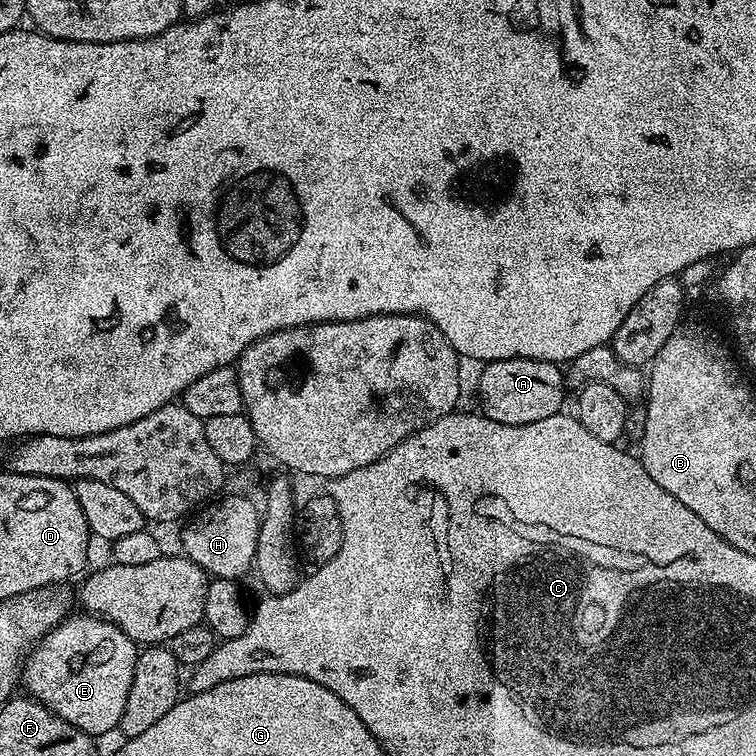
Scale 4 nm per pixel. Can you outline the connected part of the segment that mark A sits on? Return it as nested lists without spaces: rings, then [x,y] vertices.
[[[506,358],[490,360],[483,365],[480,381],[476,384],[476,392],[480,395],[479,411],[494,422],[502,422],[506,426],[526,426],[530,422],[542,422],[551,416],[561,415],[564,404],[564,388],[566,376],[561,365],[552,364],[549,360],[531,360],[530,358]]]

